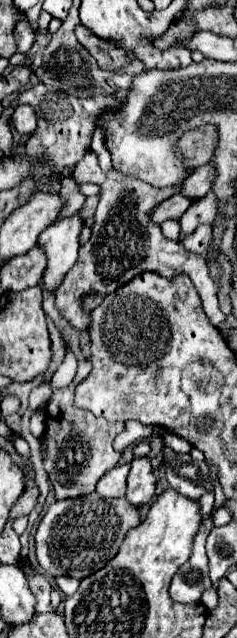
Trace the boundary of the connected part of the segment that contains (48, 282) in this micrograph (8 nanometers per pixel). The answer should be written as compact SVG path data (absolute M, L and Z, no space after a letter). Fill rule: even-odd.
M77 215L61 219L49 225L39 235L39 247L45 251L47 267L43 273L43 287L49 293L55 293L63 283L63 277L77 261L79 249L79 233L83 227L83 219Z

